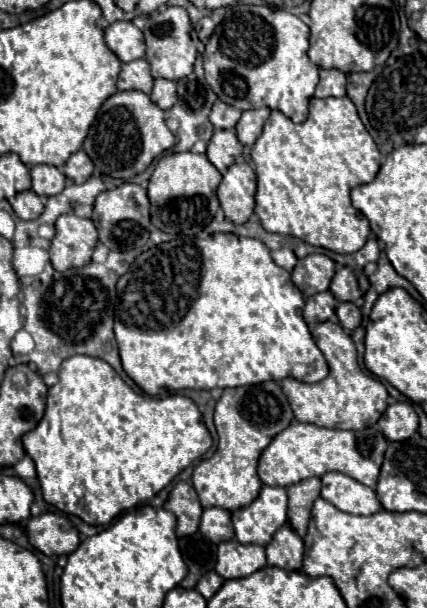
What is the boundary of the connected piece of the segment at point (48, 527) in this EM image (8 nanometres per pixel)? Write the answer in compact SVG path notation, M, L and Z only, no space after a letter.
M54 512L30 518L26 534L30 544L46 556L72 554L80 542L78 530L72 526L72 522L66 516Z

